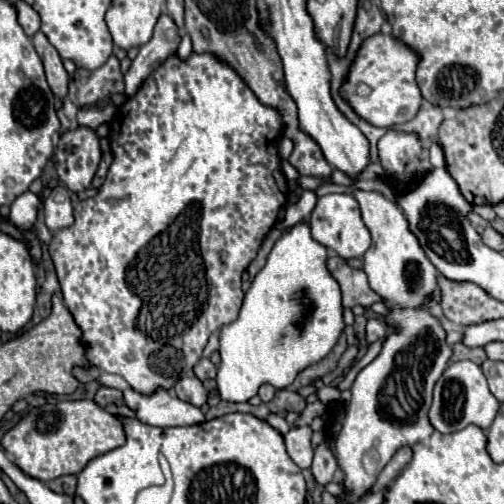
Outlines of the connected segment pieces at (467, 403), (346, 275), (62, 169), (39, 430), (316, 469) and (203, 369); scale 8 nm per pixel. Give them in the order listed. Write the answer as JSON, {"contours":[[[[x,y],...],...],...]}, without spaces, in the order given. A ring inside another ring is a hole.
{"contours":[[[[455,361],[443,371],[439,381],[435,383],[435,397],[429,409],[429,419],[439,433],[453,433],[465,429],[467,425],[477,425],[481,429],[487,429],[493,423],[499,407],[501,403],[489,391],[481,367],[475,365],[473,361]]],[[[331,255],[327,259],[327,269],[337,279],[341,293],[345,295],[343,307],[355,307],[355,305],[371,307],[375,301],[381,301],[381,297],[367,285],[365,271],[351,269],[339,255]]],[[[77,127],[75,131],[63,133],[57,139],[53,161],[59,179],[73,193],[81,193],[83,189],[91,187],[91,179],[101,161],[101,149],[95,131]]],[[[59,401],[33,407],[1,437],[1,447],[13,455],[17,467],[39,481],[53,481],[61,475],[77,475],[93,457],[125,443],[119,417],[101,409],[95,401]]],[[[323,439],[323,443],[319,443],[315,447],[315,457],[313,457],[313,465],[311,465],[311,473],[315,477],[317,483],[327,485],[333,475],[337,471],[337,459],[331,451],[331,443],[327,439]]],[[[201,359],[197,365],[195,365],[195,375],[201,379],[201,381],[205,381],[205,379],[215,379],[215,375],[217,375],[217,367],[209,361],[209,359]]]]}

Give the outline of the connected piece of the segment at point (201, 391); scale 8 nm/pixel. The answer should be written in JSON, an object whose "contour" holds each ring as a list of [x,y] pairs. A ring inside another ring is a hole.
{"contour":[[[183,377],[175,383],[173,389],[181,401],[187,401],[195,407],[201,407],[207,401],[207,389],[197,377]]]}

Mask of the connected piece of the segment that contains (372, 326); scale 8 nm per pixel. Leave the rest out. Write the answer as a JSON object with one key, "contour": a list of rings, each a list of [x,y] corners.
{"contour":[[[369,319],[367,321],[367,327],[365,327],[365,339],[367,339],[367,343],[383,339],[385,333],[387,333],[385,321],[381,321],[381,319]]]}

